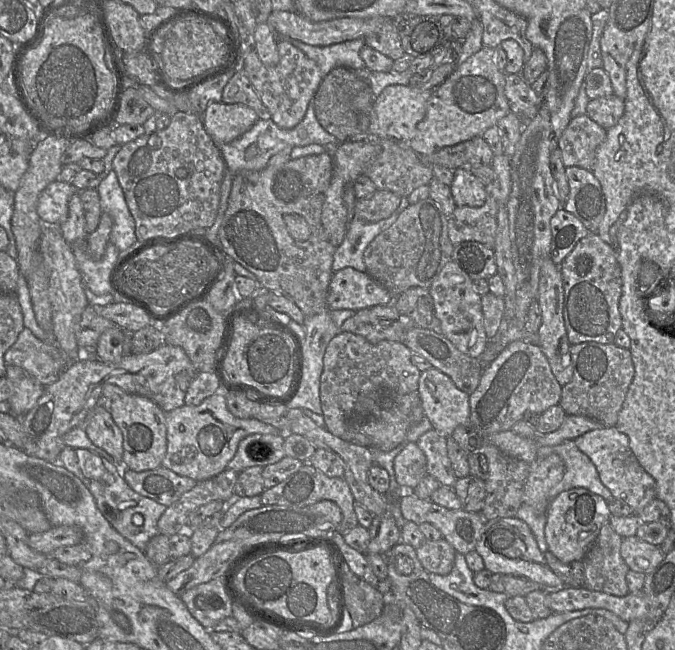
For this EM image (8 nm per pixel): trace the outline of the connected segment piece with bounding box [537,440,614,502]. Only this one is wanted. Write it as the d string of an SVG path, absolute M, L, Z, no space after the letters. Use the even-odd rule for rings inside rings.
M566 440L557 446L540 447L537 451L537 457L550 454L557 454L563 460L565 467L562 480L550 490L551 500L559 493L576 487L586 488L607 502L614 499L608 488L601 482L591 459L577 447L574 440Z

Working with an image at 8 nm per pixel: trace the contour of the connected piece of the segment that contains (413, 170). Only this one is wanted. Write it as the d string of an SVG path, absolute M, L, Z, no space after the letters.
M380 140L380 143L381 152L364 173L373 181L377 190L388 190L408 198L416 188L428 185L433 179L432 166L423 163L420 156L407 147L405 143L398 143L395 140Z

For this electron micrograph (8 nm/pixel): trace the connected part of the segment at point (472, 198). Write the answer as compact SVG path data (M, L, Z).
M468 167L454 171L454 179L449 187L456 206L482 206L486 201L486 186Z

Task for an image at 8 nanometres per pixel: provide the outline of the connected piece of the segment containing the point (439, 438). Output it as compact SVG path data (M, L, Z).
M431 429L417 440L417 446L427 460L427 473L433 476L441 486L454 487L457 477L453 471L447 453L447 437Z

